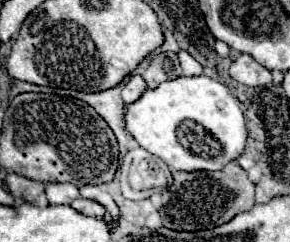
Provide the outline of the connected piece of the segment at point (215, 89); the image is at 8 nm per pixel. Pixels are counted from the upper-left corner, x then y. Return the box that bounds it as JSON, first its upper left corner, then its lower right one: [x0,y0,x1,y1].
[123,76,247,170]

